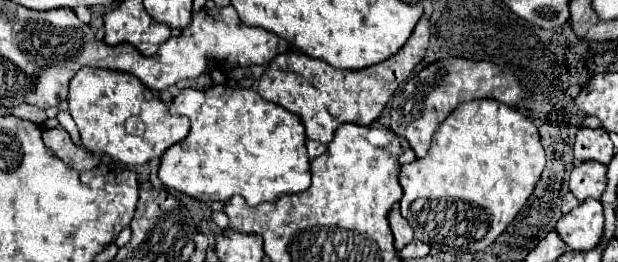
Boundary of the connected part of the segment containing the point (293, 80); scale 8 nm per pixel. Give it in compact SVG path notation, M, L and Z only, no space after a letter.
M420 21L414 27L414 33L406 41L406 45L390 59L372 65L362 71L346 71L346 69L334 69L326 61L312 59L304 53L298 55L296 49L290 49L286 53L276 55L264 75L258 81L258 93L266 101L274 101L282 105L284 109L296 113L304 127L308 139L330 143L334 137L334 131L342 123L356 123L356 125L370 125L374 123L384 105L388 103L390 95L400 87L400 83L412 73L412 69L424 59L426 47L430 39L428 21Z

